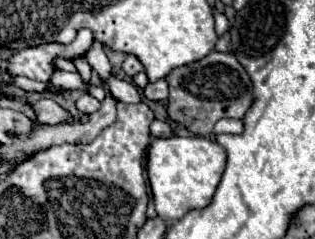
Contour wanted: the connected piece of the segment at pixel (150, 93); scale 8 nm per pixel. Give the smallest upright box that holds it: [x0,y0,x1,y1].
[143,79,169,101]

